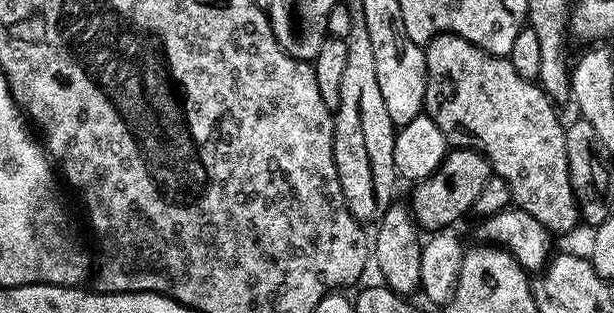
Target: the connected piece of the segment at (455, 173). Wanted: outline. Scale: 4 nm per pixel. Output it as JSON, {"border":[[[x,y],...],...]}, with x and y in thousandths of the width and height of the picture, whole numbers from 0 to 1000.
{"border":[[[736,476],[708,550],[674,585],[676,610],[669,620],[666,668],[678,725],[695,741],[726,735],[739,725],[746,696],[754,696],[772,674],[777,626],[783,626],[783,601],[803,565],[800,514],[792,492],[777,479]]]}

